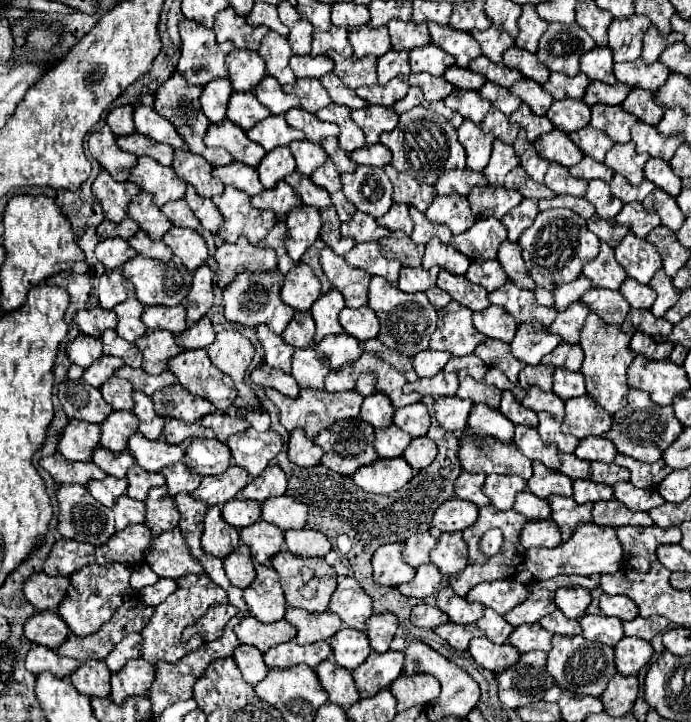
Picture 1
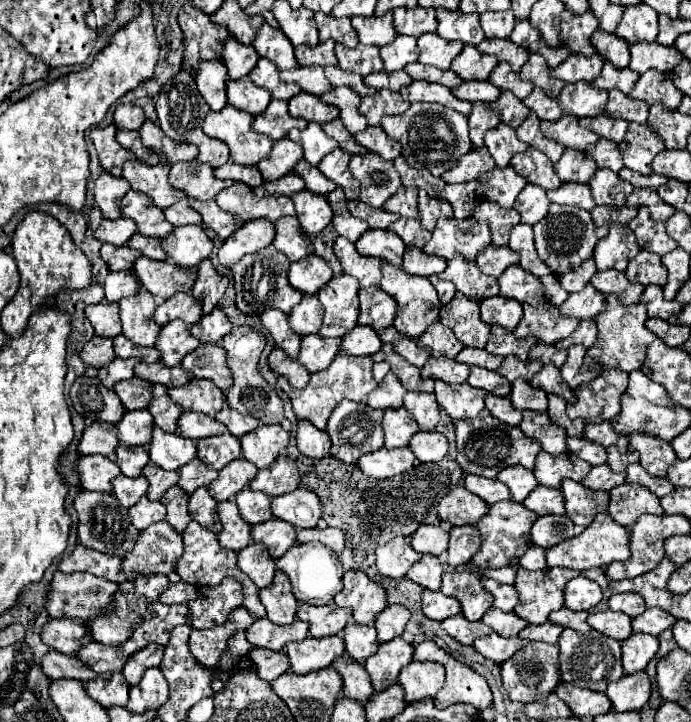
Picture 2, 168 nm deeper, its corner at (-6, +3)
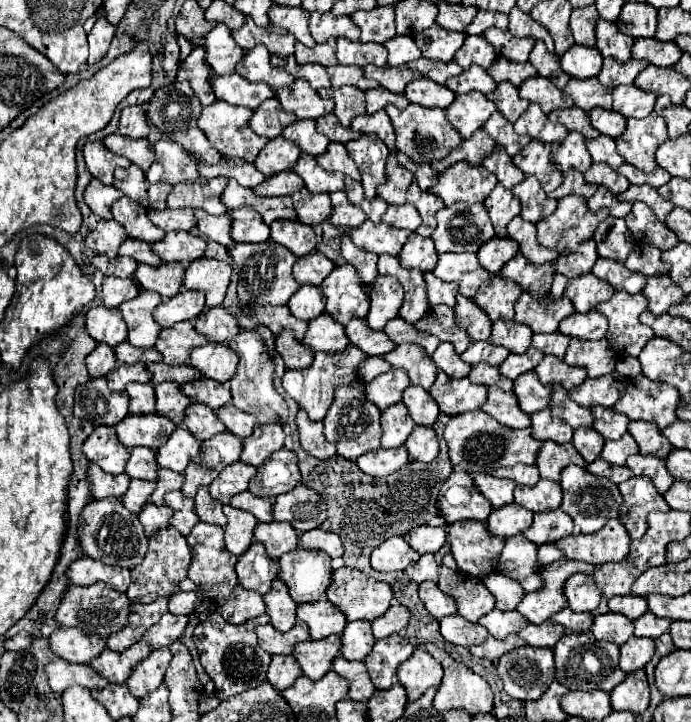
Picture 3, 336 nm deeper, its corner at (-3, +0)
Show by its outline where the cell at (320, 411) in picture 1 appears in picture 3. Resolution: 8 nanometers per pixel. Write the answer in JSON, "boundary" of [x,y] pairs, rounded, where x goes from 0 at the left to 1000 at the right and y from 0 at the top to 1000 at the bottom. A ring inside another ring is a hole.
{"boundary":[[[504,478],[501,486],[495,486],[489,492],[460,489],[460,492],[454,492],[454,500],[443,514],[414,514],[408,522],[408,536],[434,561],[434,566],[446,572],[446,578],[452,583],[466,583],[475,572],[475,564],[483,555],[486,539],[492,533],[512,533],[515,530],[518,506],[527,497],[530,497],[530,492],[524,486],[518,486],[518,481],[512,481],[512,478]]]}

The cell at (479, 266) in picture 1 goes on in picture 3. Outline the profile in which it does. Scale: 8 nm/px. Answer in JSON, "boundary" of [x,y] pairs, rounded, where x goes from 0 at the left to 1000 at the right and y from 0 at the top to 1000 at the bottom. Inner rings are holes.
{"boundary":[[[732,328],[732,331],[709,331],[703,334],[695,345],[692,345],[692,361],[695,361],[695,370],[700,375],[706,375],[709,381],[718,381],[724,378],[724,373],[750,353],[750,339],[744,337],[744,331]]]}

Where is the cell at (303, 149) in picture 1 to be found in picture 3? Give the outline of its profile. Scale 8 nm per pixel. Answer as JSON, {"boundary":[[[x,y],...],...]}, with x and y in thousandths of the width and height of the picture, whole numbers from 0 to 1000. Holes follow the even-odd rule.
{"boundary":[[[428,168],[425,173],[417,173],[408,181],[408,190],[431,198],[434,209],[452,217],[463,217],[466,212],[472,212],[478,193],[472,193],[472,187],[463,187],[457,181],[457,170],[454,168]]]}

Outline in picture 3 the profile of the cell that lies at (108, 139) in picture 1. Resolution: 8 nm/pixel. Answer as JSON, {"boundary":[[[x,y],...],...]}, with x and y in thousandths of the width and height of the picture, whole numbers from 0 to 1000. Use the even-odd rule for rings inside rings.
{"boundary":[[[127,195],[122,201],[122,220],[124,220],[127,237],[136,245],[142,245],[151,256],[162,256],[168,231],[185,231],[188,229],[188,223],[182,217],[162,212],[148,195]]]}

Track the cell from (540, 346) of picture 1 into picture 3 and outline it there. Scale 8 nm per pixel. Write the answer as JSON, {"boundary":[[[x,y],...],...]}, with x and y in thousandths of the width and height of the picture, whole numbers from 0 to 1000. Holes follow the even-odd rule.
{"boundary":[[[761,406],[747,417],[747,447],[764,450],[773,461],[802,461],[808,447],[831,434],[831,422],[825,414],[805,414],[790,409],[784,414],[773,414]]]}

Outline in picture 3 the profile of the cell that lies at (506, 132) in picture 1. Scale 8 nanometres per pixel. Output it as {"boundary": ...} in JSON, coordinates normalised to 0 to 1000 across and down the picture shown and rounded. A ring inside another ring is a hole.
{"boundary":[[[724,115],[715,129],[706,132],[712,143],[718,143],[721,154],[732,159],[738,170],[747,170],[747,165],[761,154],[764,143],[750,132],[750,123],[741,115]]]}

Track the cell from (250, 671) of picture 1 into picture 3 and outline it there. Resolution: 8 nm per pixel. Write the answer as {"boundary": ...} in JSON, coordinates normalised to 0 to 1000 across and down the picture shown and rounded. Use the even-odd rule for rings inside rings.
{"boundary":[[[394,907],[385,940],[391,943],[391,949],[402,957],[420,952],[431,938],[437,935],[437,927],[431,921],[431,916],[423,913],[423,907]]]}

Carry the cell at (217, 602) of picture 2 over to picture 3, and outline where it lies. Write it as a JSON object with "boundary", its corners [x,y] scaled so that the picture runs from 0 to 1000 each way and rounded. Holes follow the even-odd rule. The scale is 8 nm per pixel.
{"boundary":[[[350,810],[339,813],[339,832],[327,832],[321,838],[304,838],[301,841],[301,852],[307,849],[318,849],[324,860],[333,860],[339,866],[353,863],[365,855],[373,855],[382,849],[382,832],[373,821],[353,816]]]}

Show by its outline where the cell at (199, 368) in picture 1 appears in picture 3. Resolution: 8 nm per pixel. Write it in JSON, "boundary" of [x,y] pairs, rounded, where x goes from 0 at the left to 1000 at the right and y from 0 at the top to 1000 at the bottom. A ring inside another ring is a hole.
{"boundary":[[[301,475],[292,481],[284,481],[275,489],[275,506],[304,525],[313,525],[318,530],[327,530],[339,522],[342,508],[344,508],[344,492],[333,486],[327,478],[315,475]]]}

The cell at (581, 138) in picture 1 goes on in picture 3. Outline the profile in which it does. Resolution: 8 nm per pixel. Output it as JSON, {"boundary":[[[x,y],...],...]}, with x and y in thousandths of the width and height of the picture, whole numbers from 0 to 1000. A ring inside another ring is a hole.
{"boundary":[[[860,151],[860,154],[854,154],[854,168],[863,181],[868,181],[871,187],[880,187],[886,193],[894,193],[906,179],[906,162],[894,159],[891,154]]]}

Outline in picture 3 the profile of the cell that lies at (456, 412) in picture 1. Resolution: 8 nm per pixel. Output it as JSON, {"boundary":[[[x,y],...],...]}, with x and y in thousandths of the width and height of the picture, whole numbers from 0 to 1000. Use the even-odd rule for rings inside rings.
{"boundary":[[[634,514],[634,522],[622,536],[622,547],[631,553],[643,575],[657,578],[671,569],[695,566],[703,555],[703,536],[686,533],[677,525],[651,525]]]}

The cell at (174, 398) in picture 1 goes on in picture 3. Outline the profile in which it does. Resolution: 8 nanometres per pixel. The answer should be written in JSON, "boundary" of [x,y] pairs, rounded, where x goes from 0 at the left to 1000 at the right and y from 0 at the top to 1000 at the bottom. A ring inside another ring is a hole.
{"boundary":[[[289,522],[284,525],[281,530],[269,530],[260,536],[260,542],[275,550],[278,555],[284,558],[295,558],[301,561],[304,566],[315,569],[318,564],[324,564],[327,558],[336,555],[336,547],[333,547],[333,539],[310,525],[298,525],[298,522]]]}

